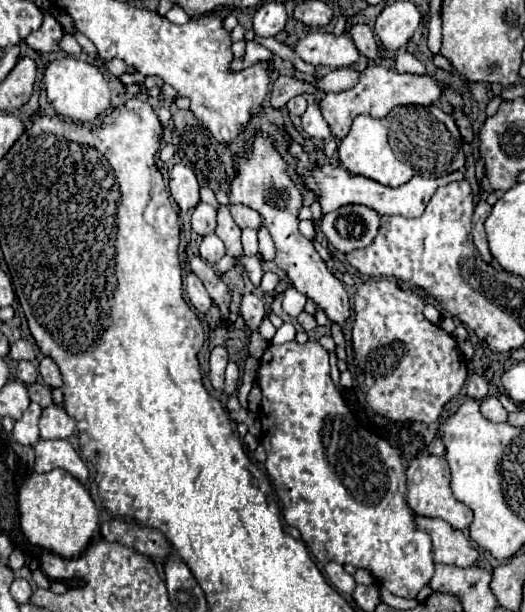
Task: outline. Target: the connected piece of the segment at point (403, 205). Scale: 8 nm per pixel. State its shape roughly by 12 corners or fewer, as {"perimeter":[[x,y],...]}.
{"perimeter":[[285,128],[297,174],[319,198],[323,214],[363,204],[387,216],[417,218],[439,186],[463,170],[399,188],[343,166],[311,162]]}

